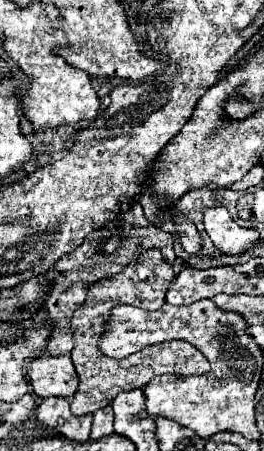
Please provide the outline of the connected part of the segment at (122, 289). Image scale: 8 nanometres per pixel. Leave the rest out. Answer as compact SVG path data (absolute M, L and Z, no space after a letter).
M152 248L152 250L146 250L136 262L128 264L126 270L118 272L116 276L104 278L88 288L86 302L72 316L74 350L70 354L72 354L74 368L80 376L80 386L78 386L76 394L72 396L72 412L76 416L84 416L84 414L96 412L98 408L108 406L120 392L142 388L154 376L160 376L166 372L180 374L180 376L194 376L194 374L206 374L210 370L210 362L206 360L206 356L202 356L198 352L198 348L194 348L192 344L180 342L180 340L144 348L122 360L102 356L98 342L106 328L106 320L110 318L110 308L128 304L149 311L158 310L164 304L164 296L166 296L166 290L170 288L172 280L174 280L172 266L168 262L164 262L160 250Z

